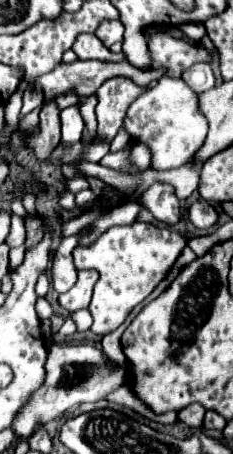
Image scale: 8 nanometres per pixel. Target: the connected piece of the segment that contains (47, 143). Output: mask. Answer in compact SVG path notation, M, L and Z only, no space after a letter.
M48 99L40 111L38 135L30 135L30 139L26 139L26 145L32 147L40 159L44 159L56 149L58 143L60 143L60 109L56 105L56 99Z

